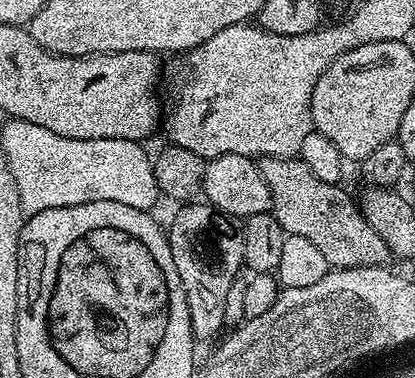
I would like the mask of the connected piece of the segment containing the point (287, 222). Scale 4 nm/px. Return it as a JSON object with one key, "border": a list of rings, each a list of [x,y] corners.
{"border":[[[262,157],[258,164],[266,187],[270,187],[272,208],[270,212],[278,219],[287,235],[302,235],[310,239],[326,258],[332,269],[357,269],[358,267],[387,266],[393,260],[392,253],[382,243],[360,214],[359,204],[340,185],[322,183],[310,175],[310,167],[296,157]]]}

